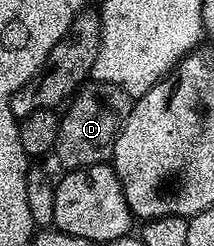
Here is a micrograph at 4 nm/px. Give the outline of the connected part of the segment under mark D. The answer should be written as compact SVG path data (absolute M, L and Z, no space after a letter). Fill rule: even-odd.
M89 81L72 95L62 117L59 119L54 157L64 165L65 171L83 166L98 166L107 163L112 156L118 133L118 119L128 117L129 95L109 82ZM116 114L118 116L116 122Z

